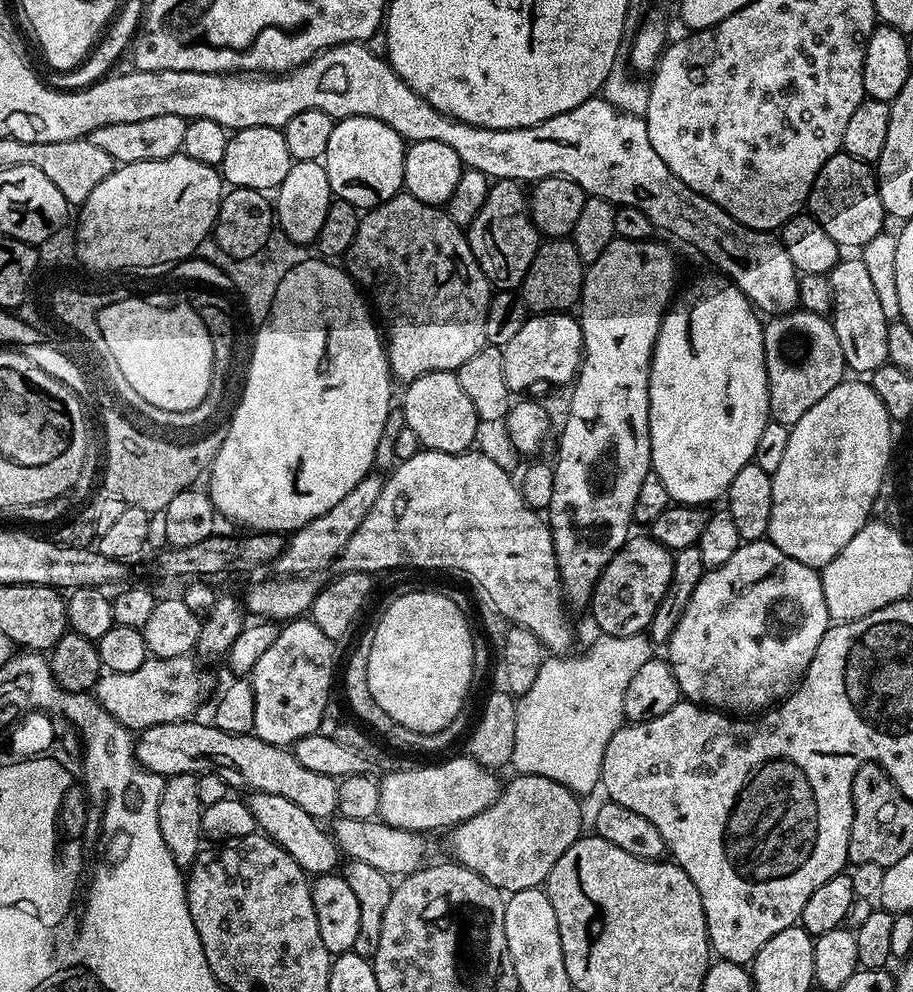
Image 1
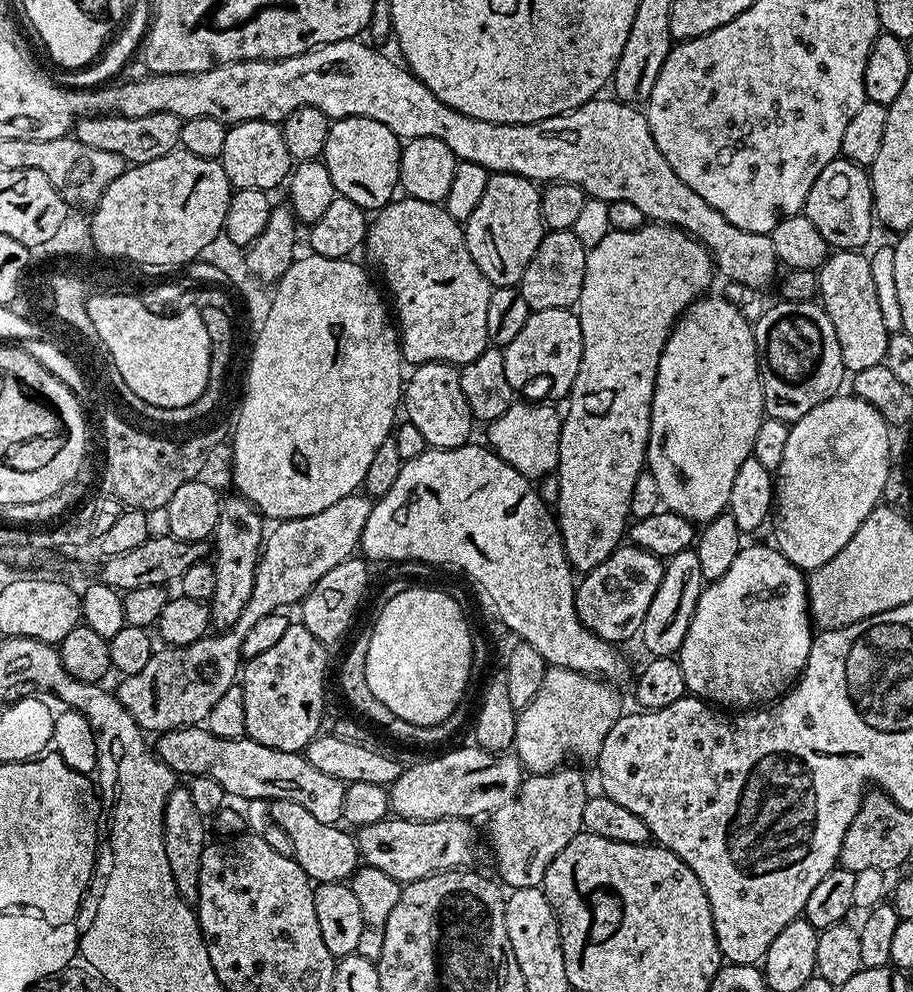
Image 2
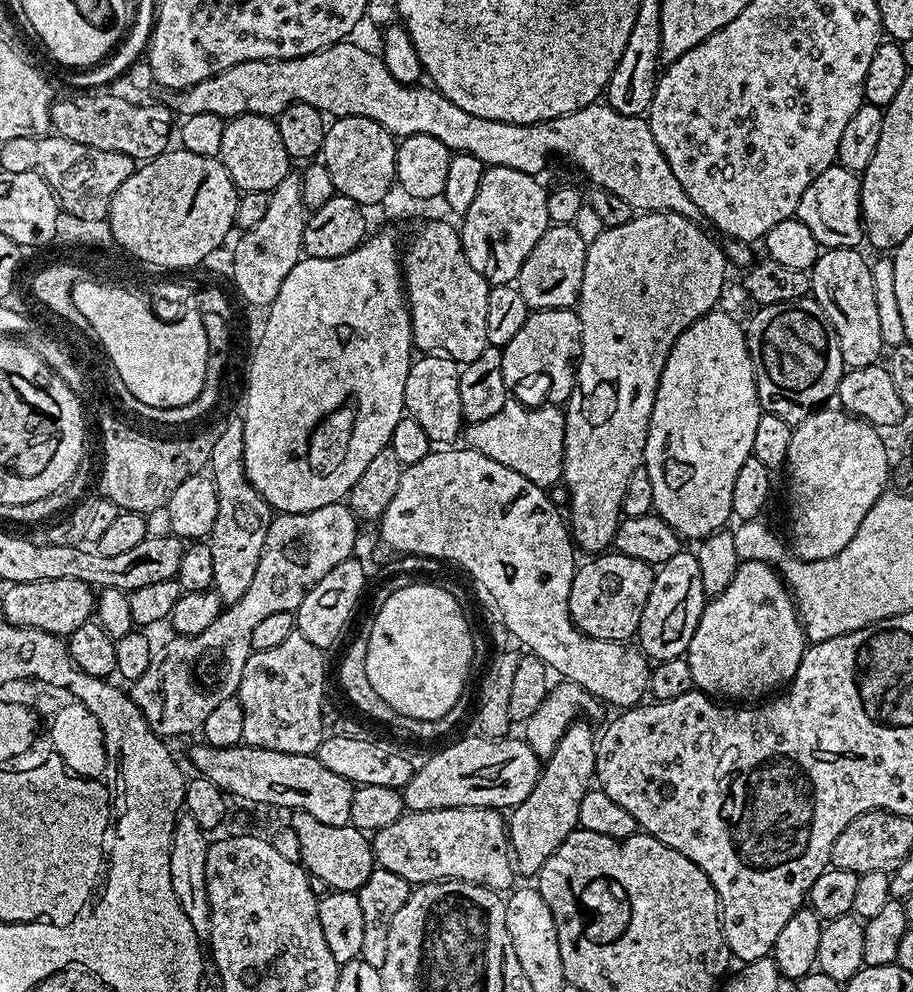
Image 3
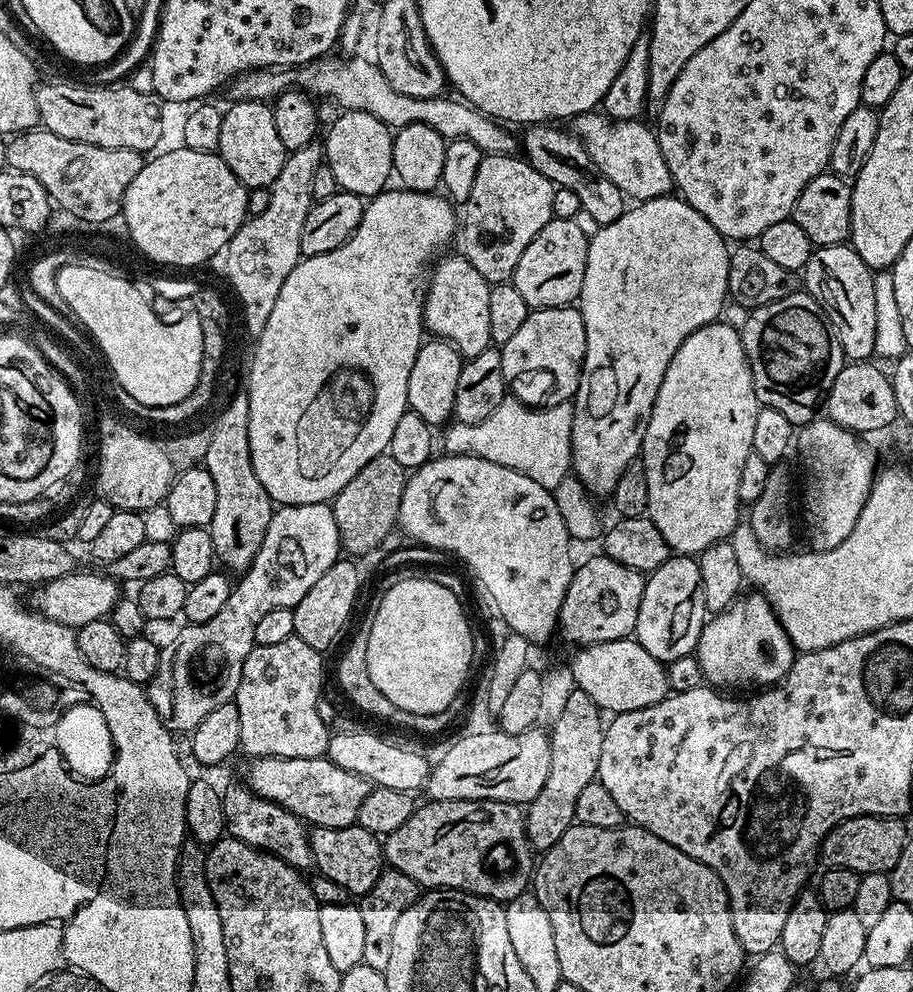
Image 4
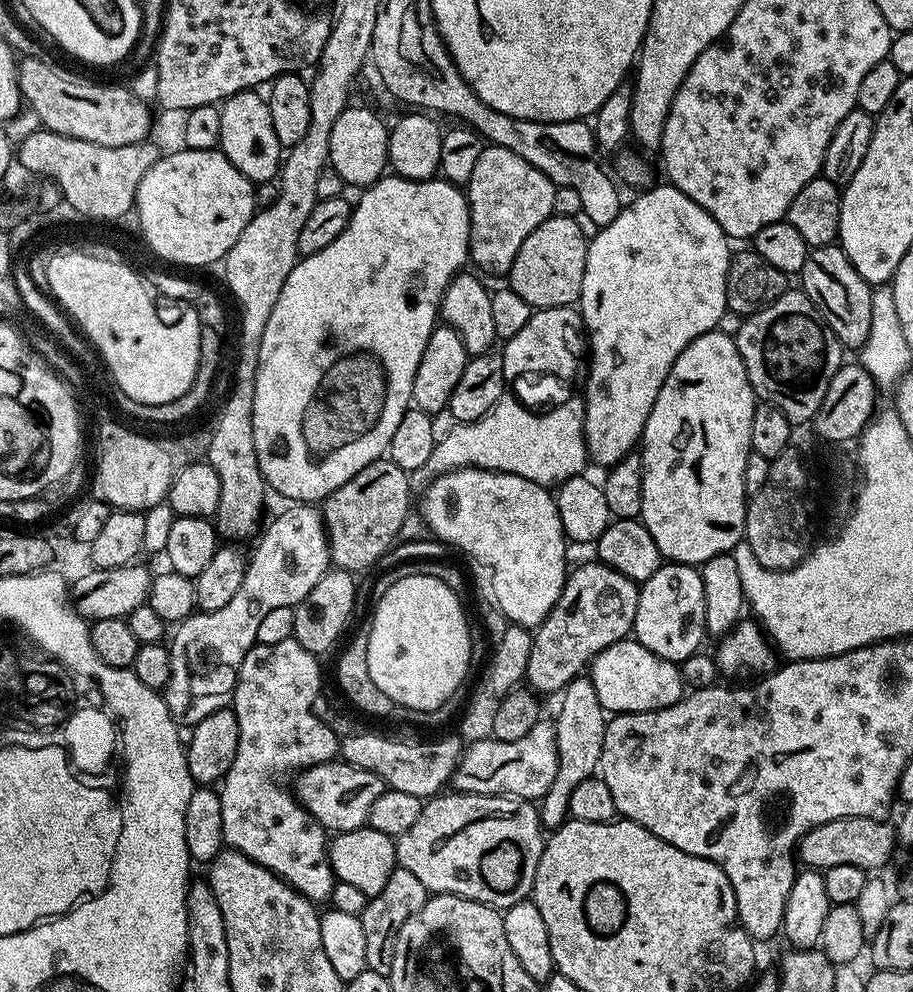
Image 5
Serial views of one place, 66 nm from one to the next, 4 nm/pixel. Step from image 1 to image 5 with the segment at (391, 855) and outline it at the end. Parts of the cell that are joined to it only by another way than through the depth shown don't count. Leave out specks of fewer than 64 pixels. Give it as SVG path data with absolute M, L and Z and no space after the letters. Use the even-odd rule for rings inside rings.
M452 790L425 799L422 814L418 814L414 826L410 826L406 834L395 837L396 863L416 875L429 893L454 894L503 910L531 897L545 839L540 810L533 801L519 800L517 796L487 796Z

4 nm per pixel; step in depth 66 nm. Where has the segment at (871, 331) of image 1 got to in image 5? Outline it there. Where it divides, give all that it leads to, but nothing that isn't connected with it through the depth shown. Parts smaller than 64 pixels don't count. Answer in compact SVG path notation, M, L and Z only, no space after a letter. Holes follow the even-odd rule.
M835 243L825 248L813 248L798 274L799 287L808 295L810 302L822 314L822 318L834 330L834 334L848 350L859 350L870 338L870 302L873 285L867 284L854 270L850 258Z

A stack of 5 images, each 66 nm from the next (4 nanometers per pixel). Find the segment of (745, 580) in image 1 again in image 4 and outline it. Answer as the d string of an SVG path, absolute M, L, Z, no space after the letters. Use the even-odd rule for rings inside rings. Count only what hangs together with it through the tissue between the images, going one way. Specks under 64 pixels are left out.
M755 590L749 593L737 596L726 610L715 613L696 643L698 666L702 666L705 681L717 690L763 690L778 684L798 655L767 598Z

